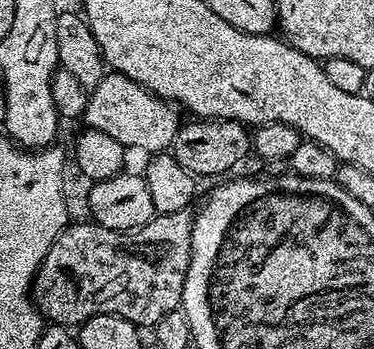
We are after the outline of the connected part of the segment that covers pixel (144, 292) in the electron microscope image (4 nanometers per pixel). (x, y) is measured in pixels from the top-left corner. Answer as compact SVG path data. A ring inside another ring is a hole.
M184 208L176 213L157 214L148 224L138 227L137 230L131 232L116 231L114 229L104 228L95 222L85 221L80 224L76 224L76 222L69 223L58 234L52 244L52 248L48 250L48 254L41 261L41 266L37 270L37 275L34 277L34 282L31 286L31 297L47 321L50 321L53 325L76 328L88 321L92 316L108 314L119 315L122 319L128 320L139 328L145 328L145 326L146 328L152 328L168 312L179 309L183 296L184 276L187 275L188 264L191 262L191 234L192 228L194 227L194 214L191 209Z

